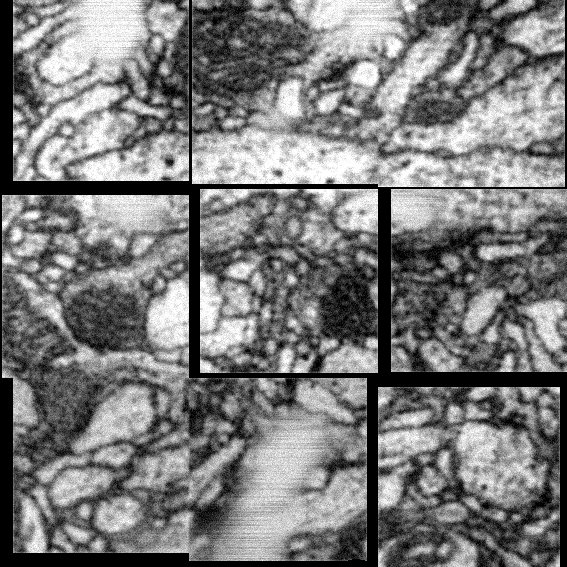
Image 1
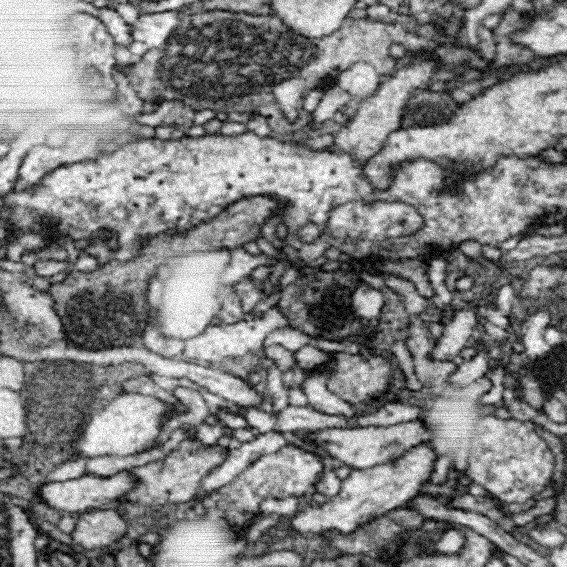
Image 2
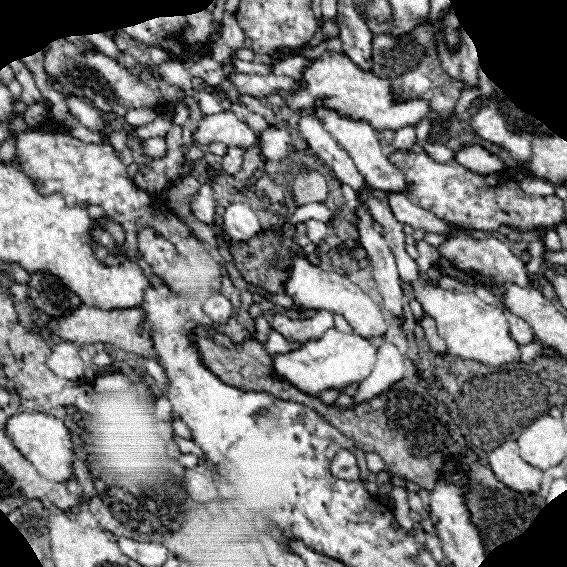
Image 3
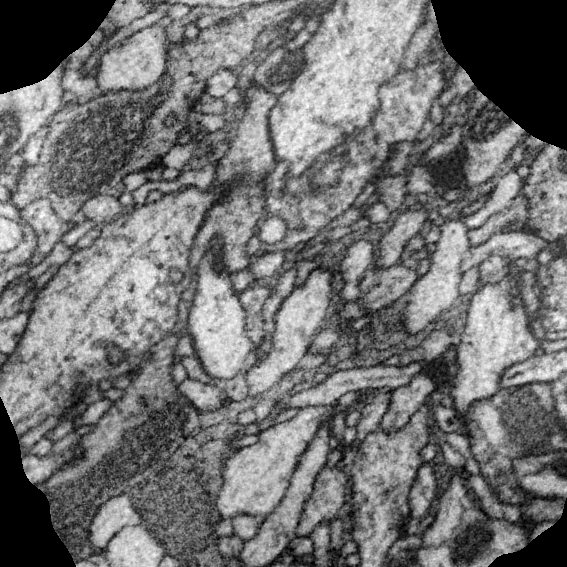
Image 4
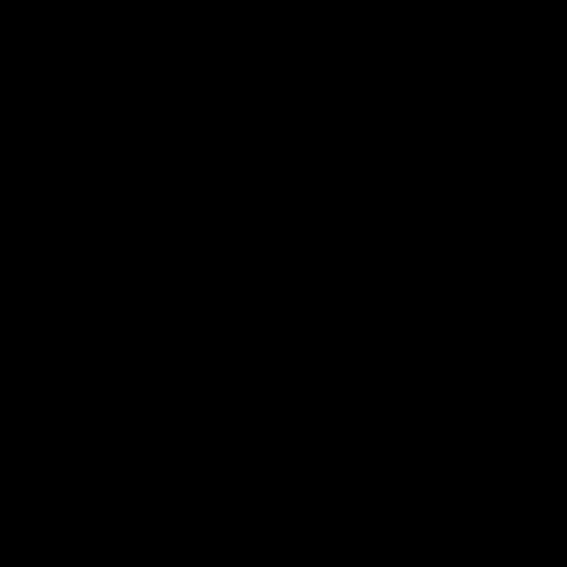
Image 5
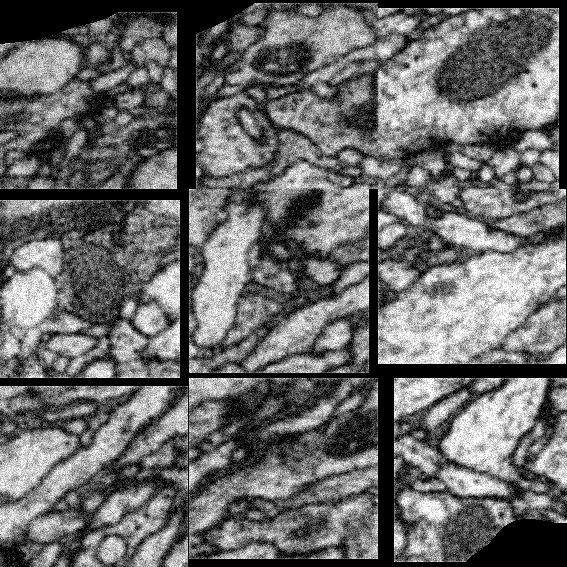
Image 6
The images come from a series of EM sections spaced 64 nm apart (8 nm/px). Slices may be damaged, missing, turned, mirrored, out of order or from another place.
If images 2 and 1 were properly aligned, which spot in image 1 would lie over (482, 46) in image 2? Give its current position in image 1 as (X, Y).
(480, 44)

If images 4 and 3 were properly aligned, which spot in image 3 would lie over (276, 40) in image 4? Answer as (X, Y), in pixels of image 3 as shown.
(28, 308)

